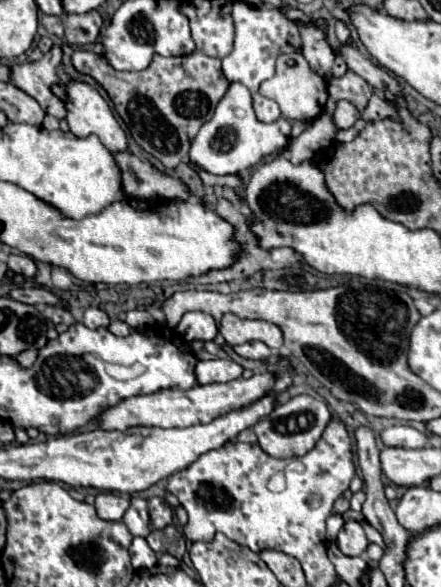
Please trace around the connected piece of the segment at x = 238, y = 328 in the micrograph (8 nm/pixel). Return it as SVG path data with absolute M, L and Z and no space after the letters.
M225 314L221 318L221 334L229 346L253 340L261 340L273 350L279 350L283 346L283 332L279 326L265 320L243 320L235 314Z

